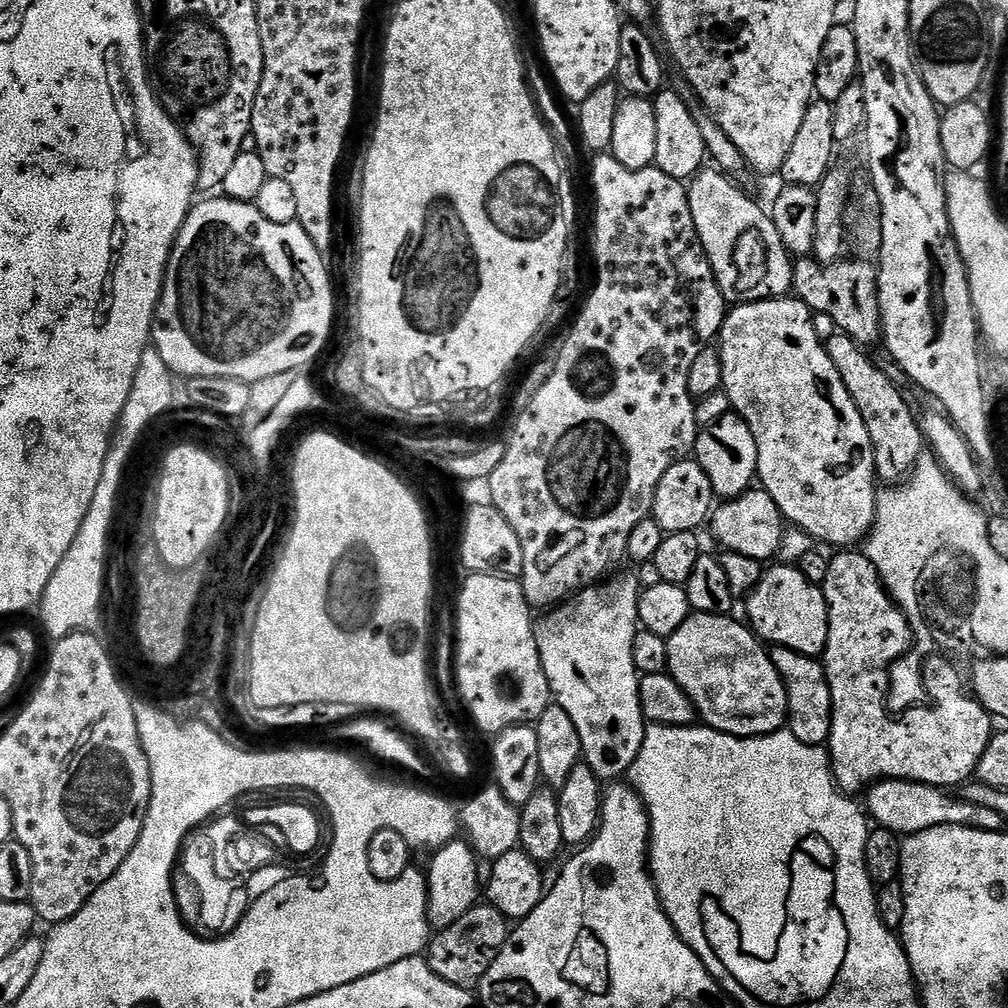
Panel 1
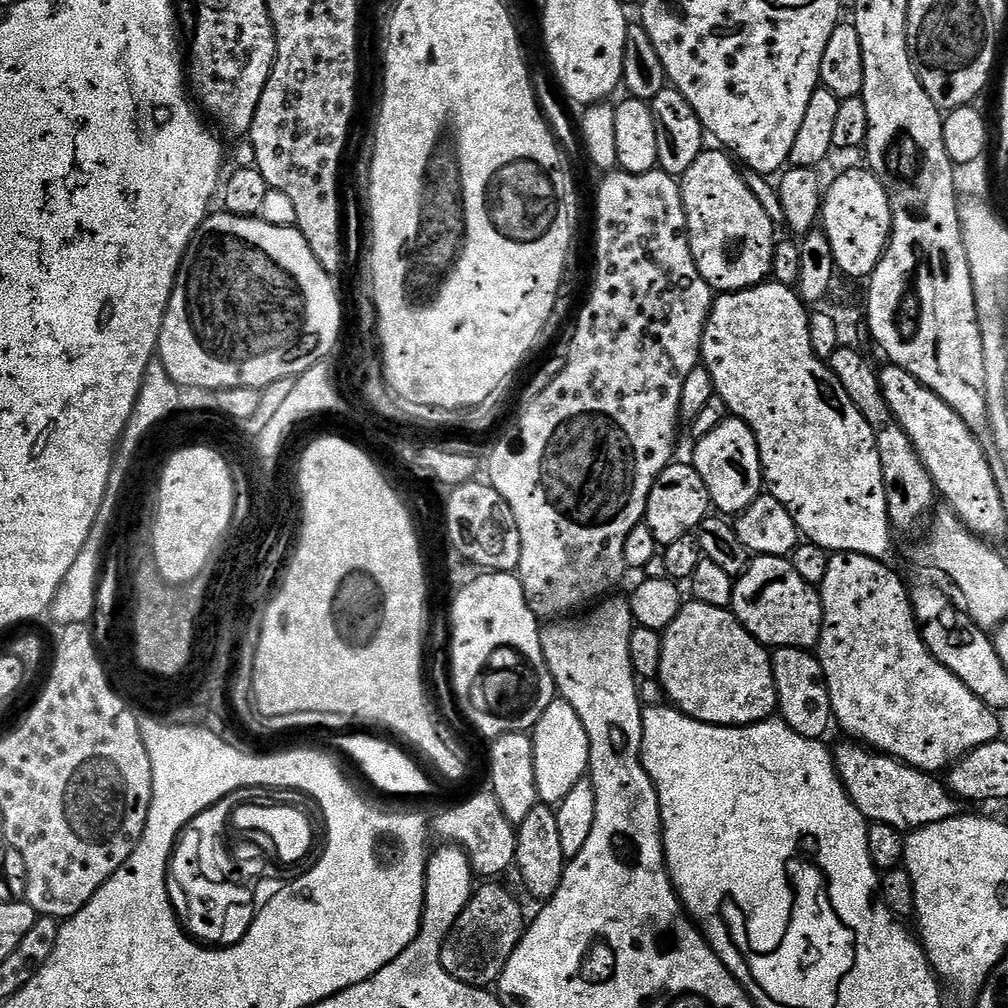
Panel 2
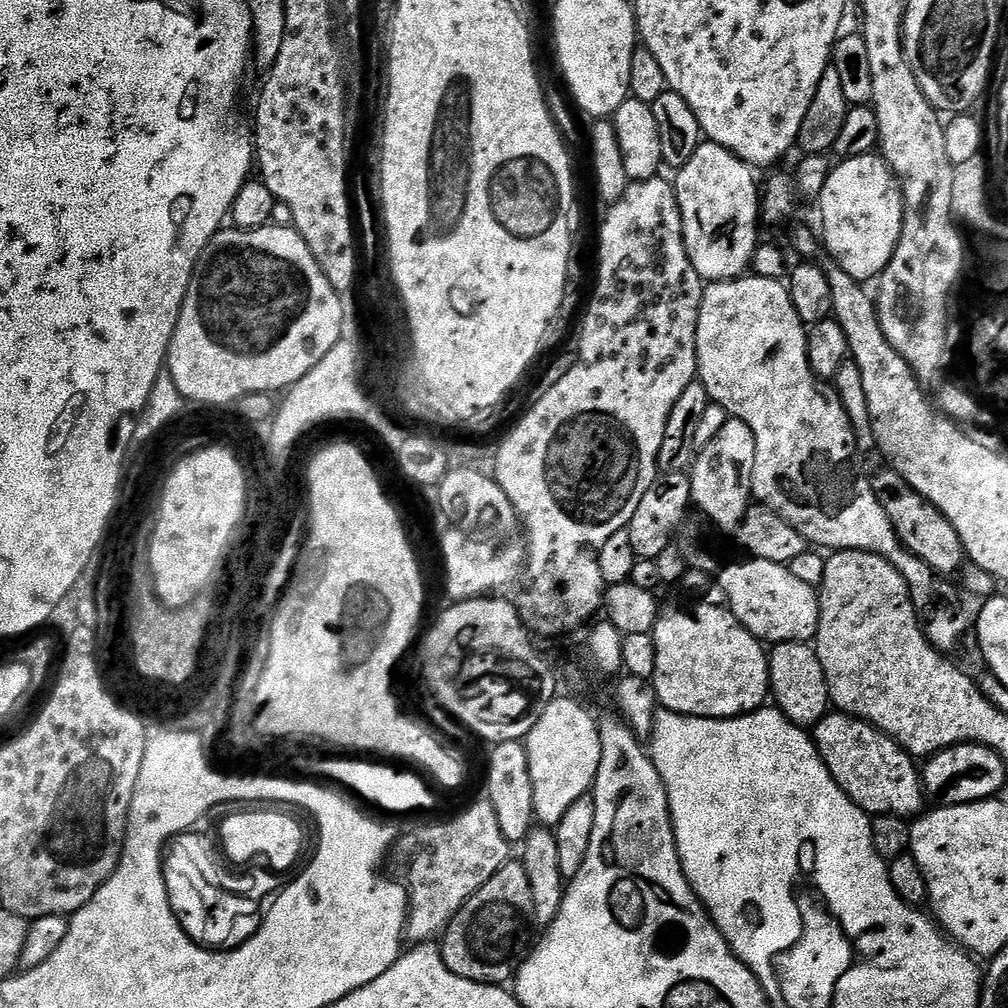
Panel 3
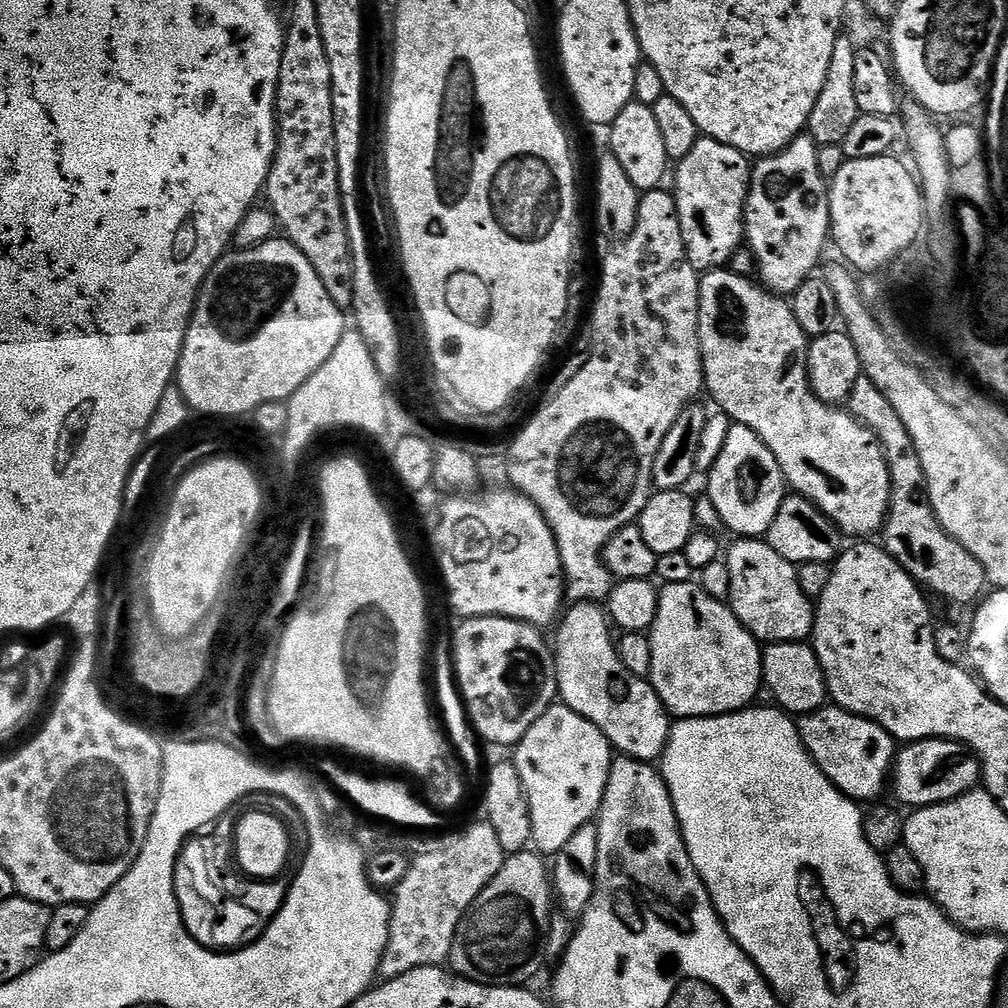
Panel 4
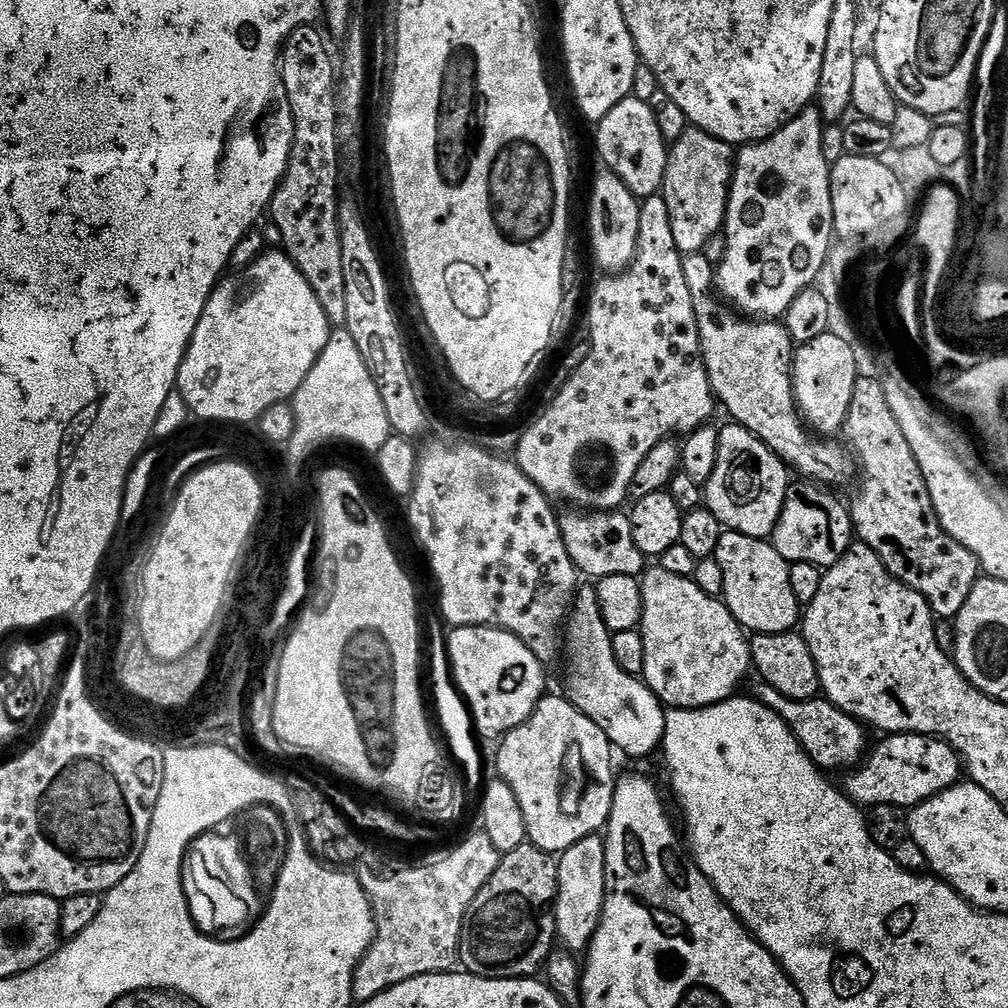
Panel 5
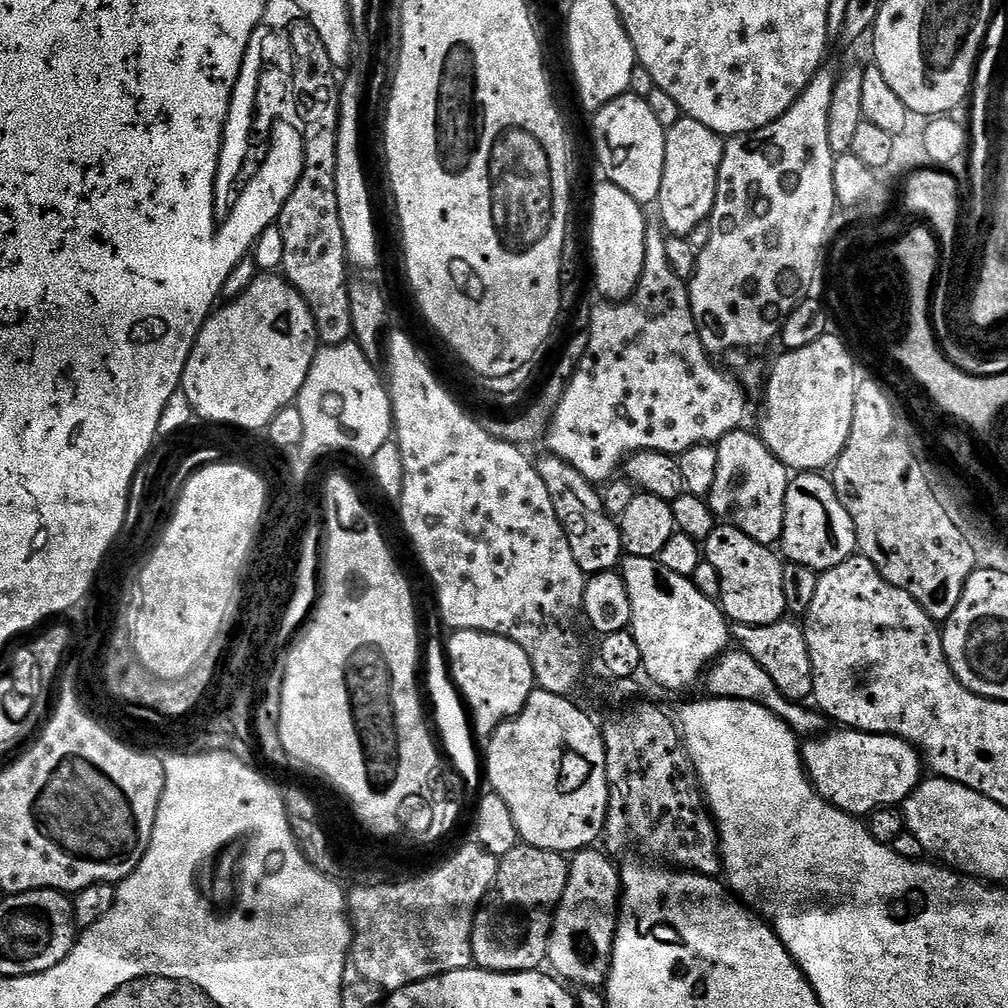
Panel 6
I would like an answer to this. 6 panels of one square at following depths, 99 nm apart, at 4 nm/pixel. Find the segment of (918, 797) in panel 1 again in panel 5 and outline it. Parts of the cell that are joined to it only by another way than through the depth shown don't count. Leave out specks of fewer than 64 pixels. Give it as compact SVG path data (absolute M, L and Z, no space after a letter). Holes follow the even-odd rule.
M763 682L757 683L757 685L756 692L754 692L755 699L770 710L774 710L774 714L778 714L782 718L782 722L786 722L788 729L796 735L804 752L812 759L817 768L851 770L863 761L869 744L868 736L864 733L867 732L865 725L861 724L859 720L823 698L795 700L786 698L786 694L778 694L778 690L774 690Z

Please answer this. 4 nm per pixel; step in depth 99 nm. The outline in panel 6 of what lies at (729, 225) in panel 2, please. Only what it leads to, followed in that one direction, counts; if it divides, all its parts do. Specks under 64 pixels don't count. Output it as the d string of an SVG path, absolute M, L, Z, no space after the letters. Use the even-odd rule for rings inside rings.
M681 115L674 127L666 132L666 162L662 170L662 190L658 201L659 223L672 238L688 238L692 231L710 220L718 190L718 170L722 166L725 141L710 126L702 126L694 118Z

